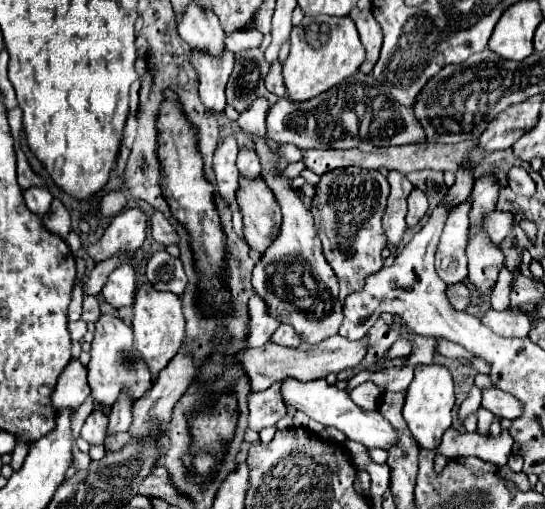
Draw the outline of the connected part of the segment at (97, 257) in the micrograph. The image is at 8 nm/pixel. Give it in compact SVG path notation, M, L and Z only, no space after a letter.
M134 207L134 209L120 211L112 219L112 223L106 229L104 237L100 239L100 243L96 243L96 245L83 245L79 236L72 231L65 241L73 254L78 249L86 249L94 257L94 261L100 263L102 259L114 255L116 251L126 249L126 251L134 253L144 243L144 237L146 237L146 213L140 207Z

